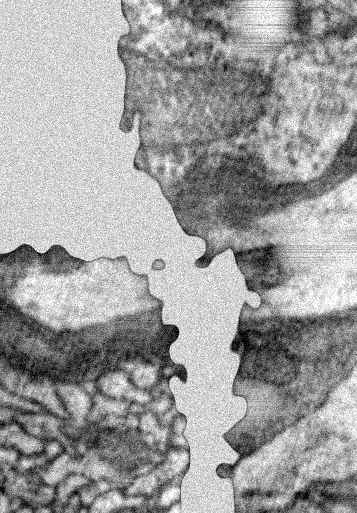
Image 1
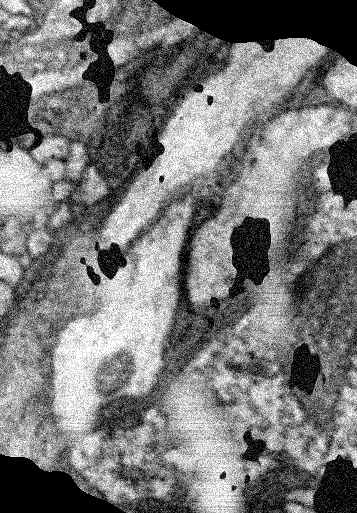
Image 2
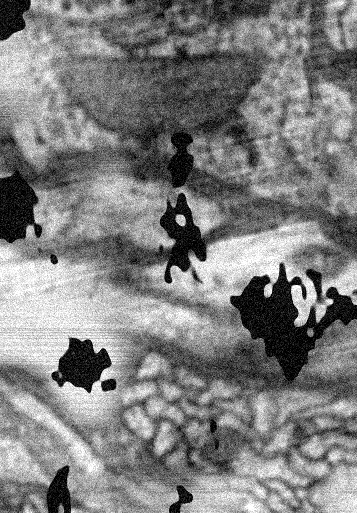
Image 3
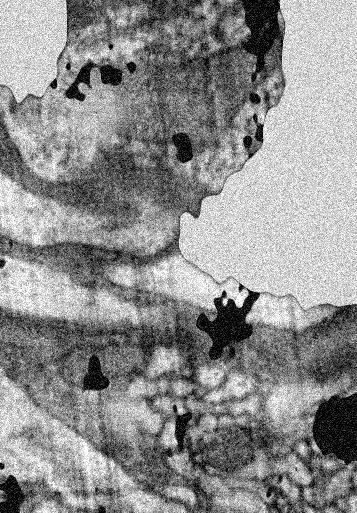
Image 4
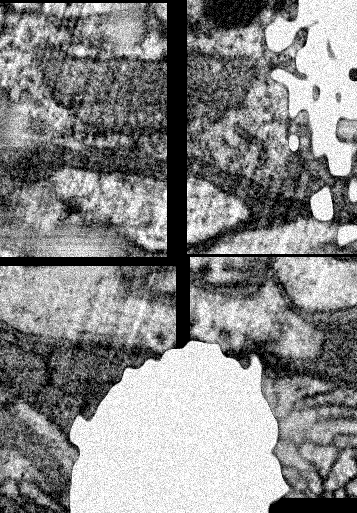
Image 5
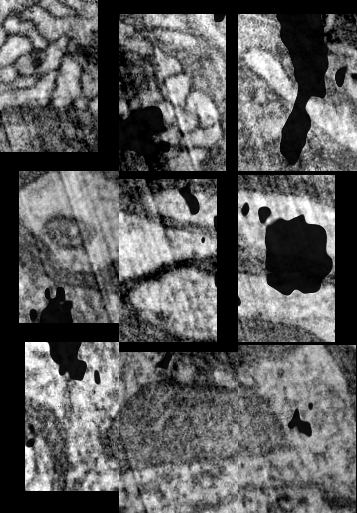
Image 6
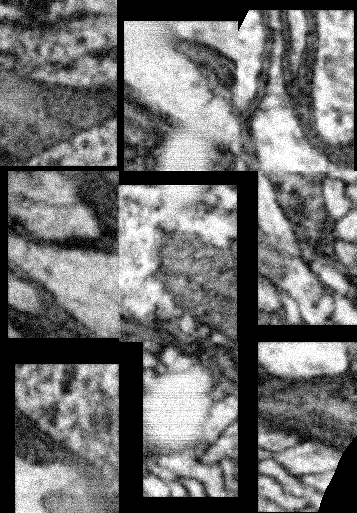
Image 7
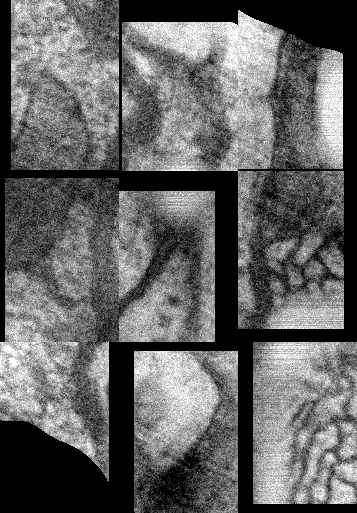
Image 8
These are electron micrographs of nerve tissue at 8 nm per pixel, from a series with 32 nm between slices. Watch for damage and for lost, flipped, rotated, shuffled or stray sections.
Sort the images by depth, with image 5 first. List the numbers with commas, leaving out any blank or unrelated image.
5, 8, 3, 2, 6, 7, 4, 1

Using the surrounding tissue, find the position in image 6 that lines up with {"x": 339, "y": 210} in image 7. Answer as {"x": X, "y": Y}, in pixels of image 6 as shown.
{"x": 192, "y": 100}

